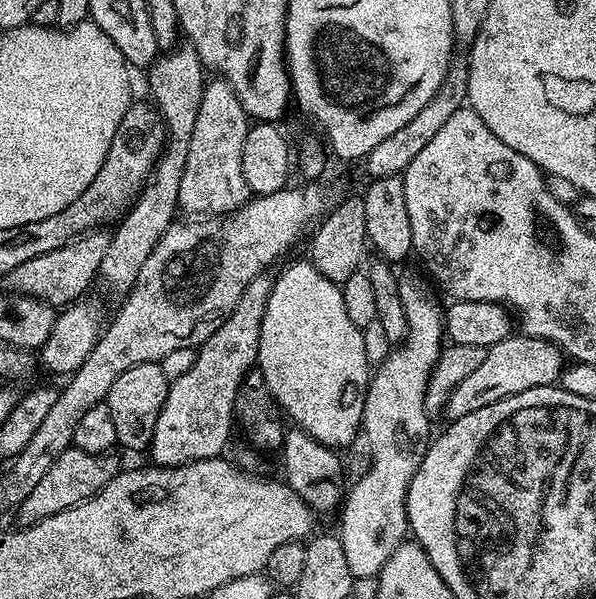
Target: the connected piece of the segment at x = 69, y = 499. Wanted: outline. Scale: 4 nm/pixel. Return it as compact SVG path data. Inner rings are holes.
M76 448L63 451L59 460L55 460L55 464L51 464L51 468L47 468L43 480L39 480L39 484L35 484L31 496L27 496L27 500L23 500L23 504L16 507L16 525L21 528L33 526L39 520L47 520L47 516L55 516L55 512L63 512L98 494L122 469L123 463L115 455L116 453L113 452L92 454Z

